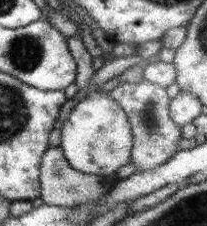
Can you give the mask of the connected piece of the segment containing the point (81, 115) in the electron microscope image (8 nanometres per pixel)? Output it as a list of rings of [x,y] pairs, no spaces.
[[[90,93],[75,104],[60,128],[60,143],[64,158],[82,174],[115,175],[120,166],[130,162],[132,136],[125,112],[106,93]]]

